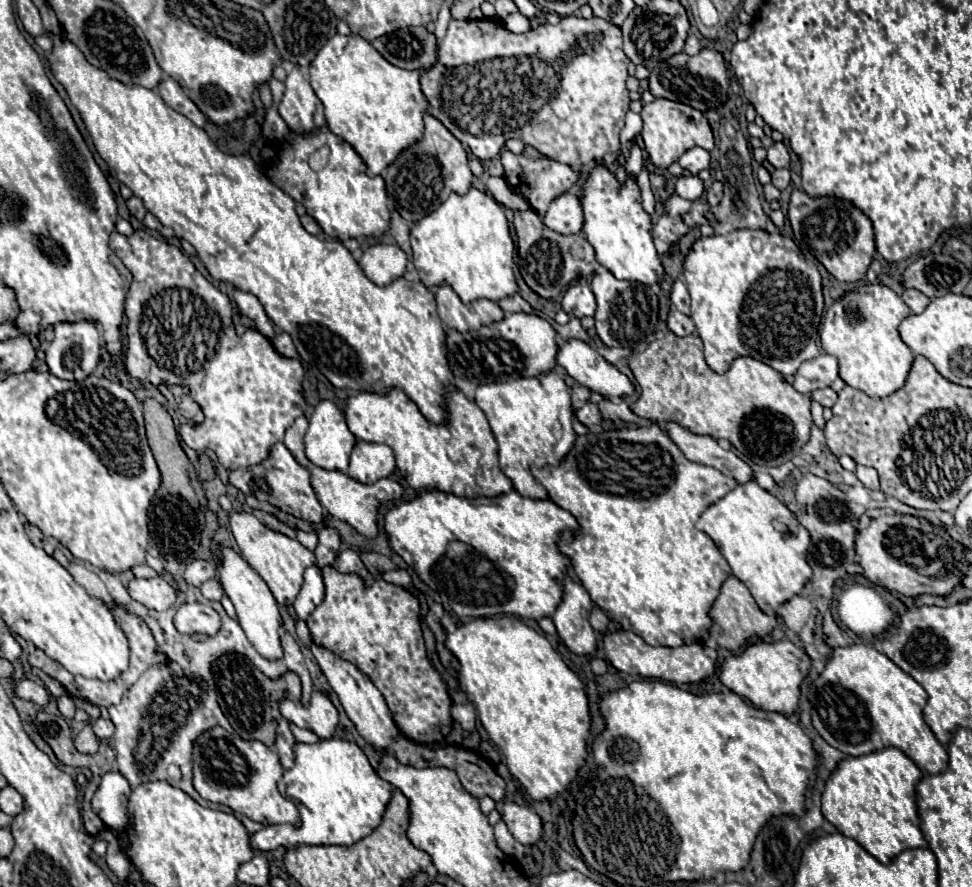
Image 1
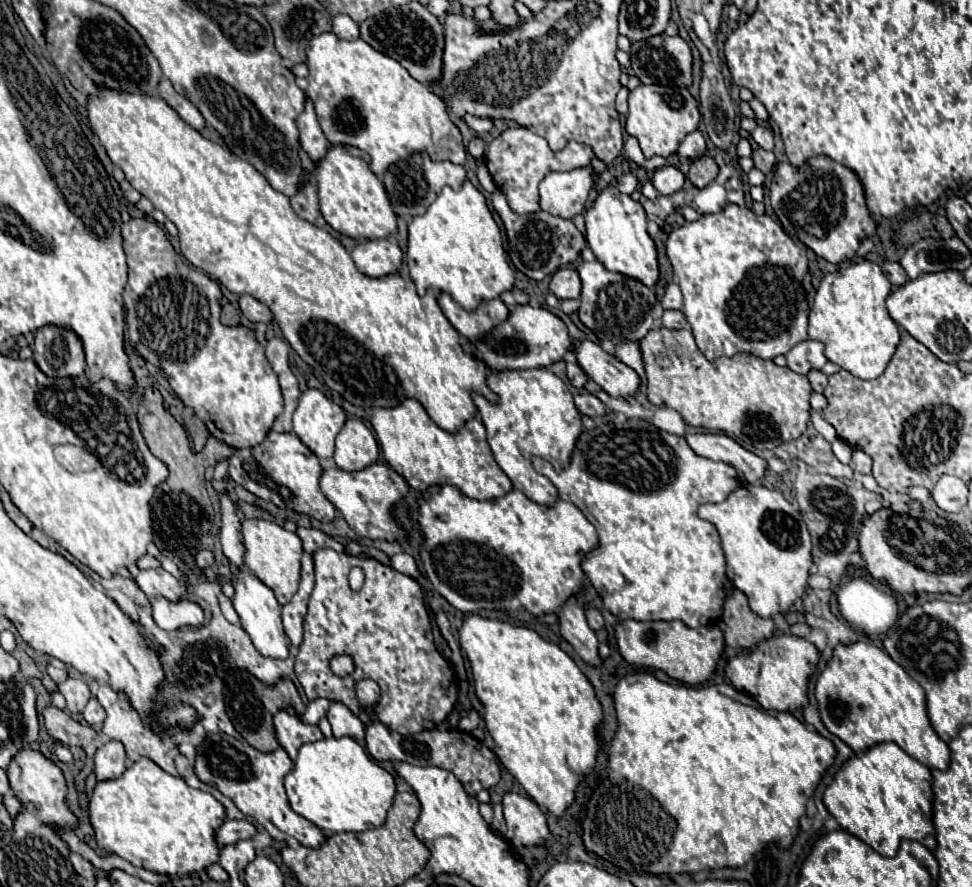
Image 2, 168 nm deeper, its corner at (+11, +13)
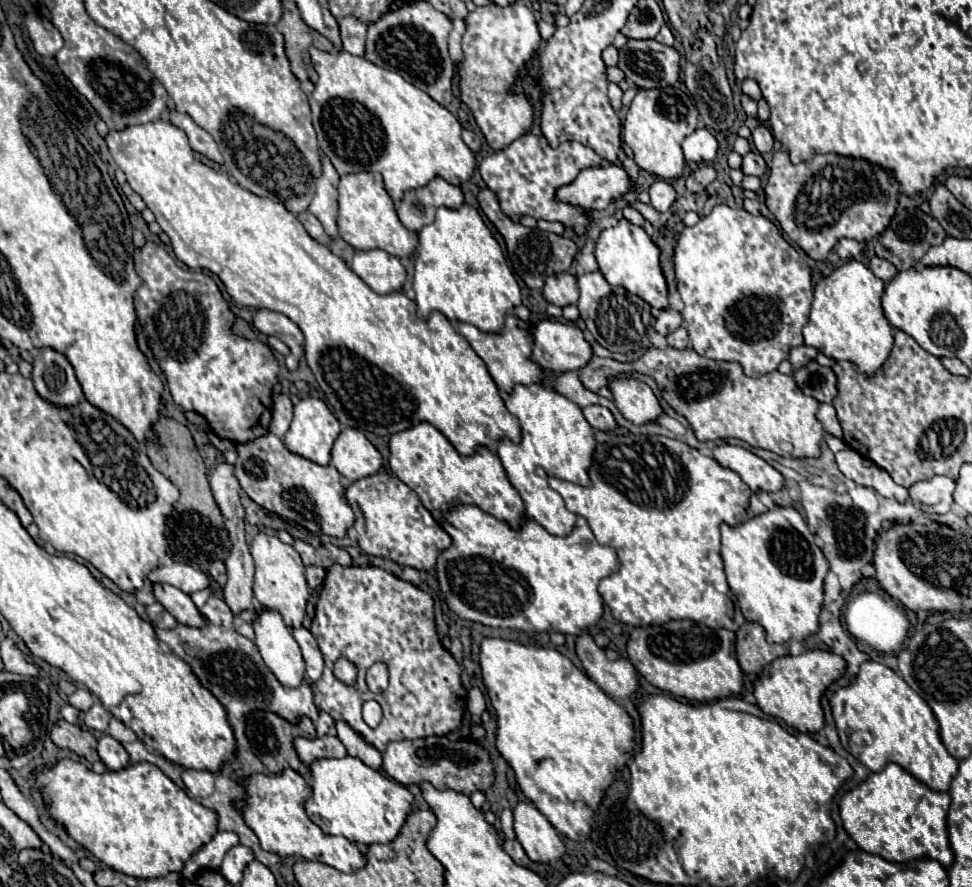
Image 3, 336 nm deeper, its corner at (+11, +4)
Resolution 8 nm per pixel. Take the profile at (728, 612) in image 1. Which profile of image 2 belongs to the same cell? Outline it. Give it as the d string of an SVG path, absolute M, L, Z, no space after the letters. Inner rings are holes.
M737 589L725 601L721 627L725 631L725 643L739 651L753 649L763 639L769 639L775 629L771 619L761 619L751 611L745 595Z

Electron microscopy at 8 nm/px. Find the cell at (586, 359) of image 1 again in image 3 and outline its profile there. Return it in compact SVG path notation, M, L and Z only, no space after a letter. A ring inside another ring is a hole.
M627 376L609 378L607 388L611 390L613 402L619 412L633 424L653 422L663 412L651 388L641 380Z

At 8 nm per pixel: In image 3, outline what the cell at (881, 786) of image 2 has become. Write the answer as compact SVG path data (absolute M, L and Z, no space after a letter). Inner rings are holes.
M889 762L881 772L871 772L867 780L849 790L839 802L843 828L865 852L897 864L933 858L945 868L949 868L949 864L953 862L945 824L947 810L947 792L931 790L895 762Z

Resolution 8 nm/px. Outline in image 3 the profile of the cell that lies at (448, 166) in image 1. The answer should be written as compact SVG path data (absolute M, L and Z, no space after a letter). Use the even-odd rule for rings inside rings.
M437 176L427 186L405 192L403 198L395 202L395 208L403 226L407 230L417 232L425 224L433 222L435 210L439 206L461 208L461 204L463 204L463 190Z

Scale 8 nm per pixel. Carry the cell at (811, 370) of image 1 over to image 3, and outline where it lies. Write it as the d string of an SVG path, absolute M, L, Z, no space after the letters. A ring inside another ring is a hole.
M799 346L799 348L793 348L791 354L789 354L789 362L793 366L793 370L801 370L805 368L809 362L813 362L817 358L817 350L815 348L809 348L809 346Z

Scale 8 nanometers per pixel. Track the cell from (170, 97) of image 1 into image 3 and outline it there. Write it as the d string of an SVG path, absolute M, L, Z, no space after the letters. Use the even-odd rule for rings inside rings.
M169 106L167 112L169 112L169 120L171 120L177 128L181 128L181 130L187 134L189 144L191 144L191 148L193 148L195 152L201 152L201 154L205 154L207 158L211 158L211 160L223 164L221 152L219 152L219 148L217 148L217 144L215 144L215 140L211 138L209 132L205 132L201 126L197 126L197 124L191 120L191 116L187 116L187 114L183 114L183 112L177 112L175 106Z

